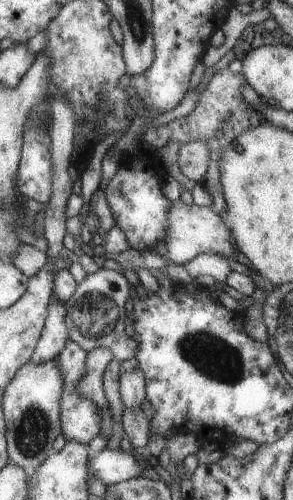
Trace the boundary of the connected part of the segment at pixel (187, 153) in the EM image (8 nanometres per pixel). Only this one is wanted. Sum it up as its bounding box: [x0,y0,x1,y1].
[178,140,208,182]

